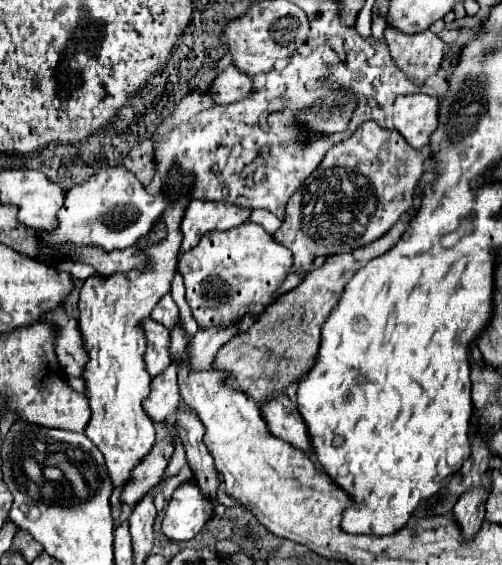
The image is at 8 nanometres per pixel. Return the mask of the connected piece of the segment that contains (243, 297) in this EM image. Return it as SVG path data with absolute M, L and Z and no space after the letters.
M247 220L225 232L209 232L199 244L181 254L179 272L187 288L187 304L199 328L235 326L245 318L257 318L269 304L277 302L277 290L293 266L291 250L273 242L263 226Z

